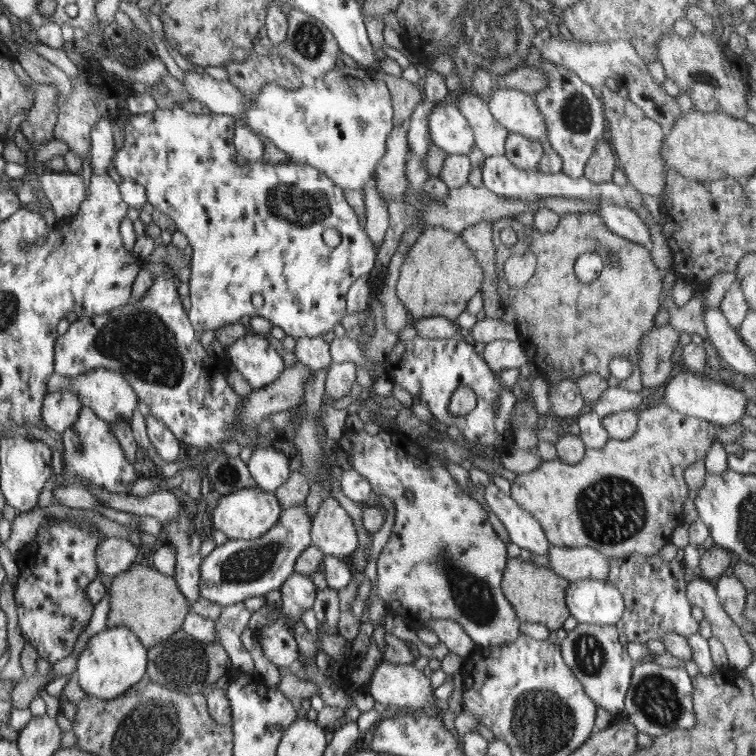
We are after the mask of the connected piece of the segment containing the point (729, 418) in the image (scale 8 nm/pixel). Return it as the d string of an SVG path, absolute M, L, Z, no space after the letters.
M684 369L663 385L666 386L663 402L672 410L686 416L702 420L706 419L715 426L726 427L730 424L741 422L742 416L746 412L746 402L748 399L744 391L738 391L732 385L714 381L701 373Z

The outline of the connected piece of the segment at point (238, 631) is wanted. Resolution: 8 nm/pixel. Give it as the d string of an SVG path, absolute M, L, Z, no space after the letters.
M242 602L221 607L220 615L215 621L218 629L218 642L232 658L233 672L250 674L255 670L254 659L245 649L241 636L248 632L248 620L252 612Z

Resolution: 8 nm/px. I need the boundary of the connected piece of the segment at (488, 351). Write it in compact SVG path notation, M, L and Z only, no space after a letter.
M493 340L486 343L481 349L484 353L484 360L488 366L491 366L492 374L496 376L498 383L501 383L500 372L502 370L520 367L528 362L524 347L519 340Z

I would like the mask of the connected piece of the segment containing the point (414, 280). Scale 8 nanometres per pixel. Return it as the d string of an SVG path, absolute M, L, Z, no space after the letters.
M427 228L418 242L406 254L396 283L396 292L411 320L445 317L457 322L466 310L468 300L480 290L482 268L475 254L464 243L463 236L445 229Z

